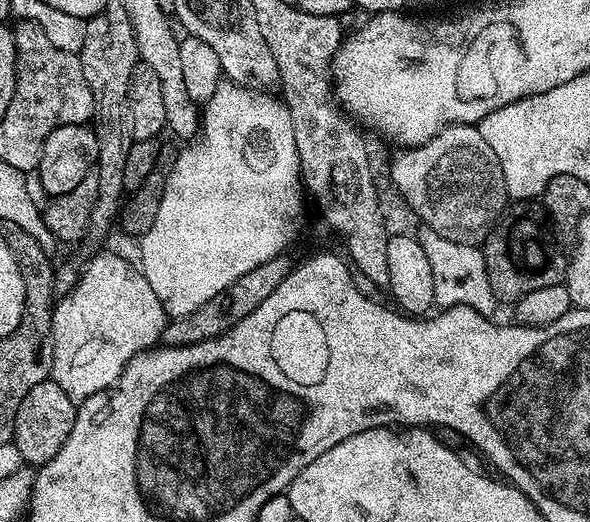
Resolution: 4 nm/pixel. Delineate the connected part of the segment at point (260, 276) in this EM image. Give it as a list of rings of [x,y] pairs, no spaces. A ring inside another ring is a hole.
[[[285,253],[276,255],[271,261],[263,261],[263,265],[251,269],[251,273],[243,273],[243,277],[239,277],[239,281],[227,285],[227,289],[223,289],[223,293],[211,297],[211,301],[207,301],[207,305],[199,305],[199,309],[195,309],[195,313],[170,318],[161,334],[161,343],[167,347],[191,345],[219,337],[230,331],[235,325],[239,325],[239,321],[243,321],[243,317],[247,317],[247,313],[255,313],[255,309],[259,309],[259,305],[263,305],[263,301],[267,301],[271,289],[275,289],[275,285],[279,285],[279,281],[283,281],[283,277],[291,270],[291,262],[289,263],[287,256],[288,254]]]

